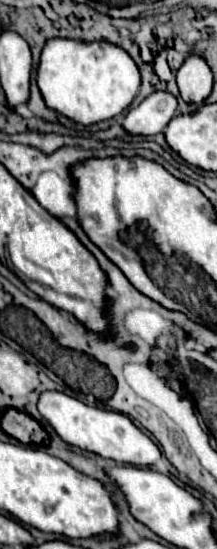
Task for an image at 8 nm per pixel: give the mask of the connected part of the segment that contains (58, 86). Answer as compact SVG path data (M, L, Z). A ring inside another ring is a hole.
M53 38L45 44L37 70L37 86L47 108L83 126L121 114L133 102L139 84L141 76L133 58L109 42L87 44L81 40Z

